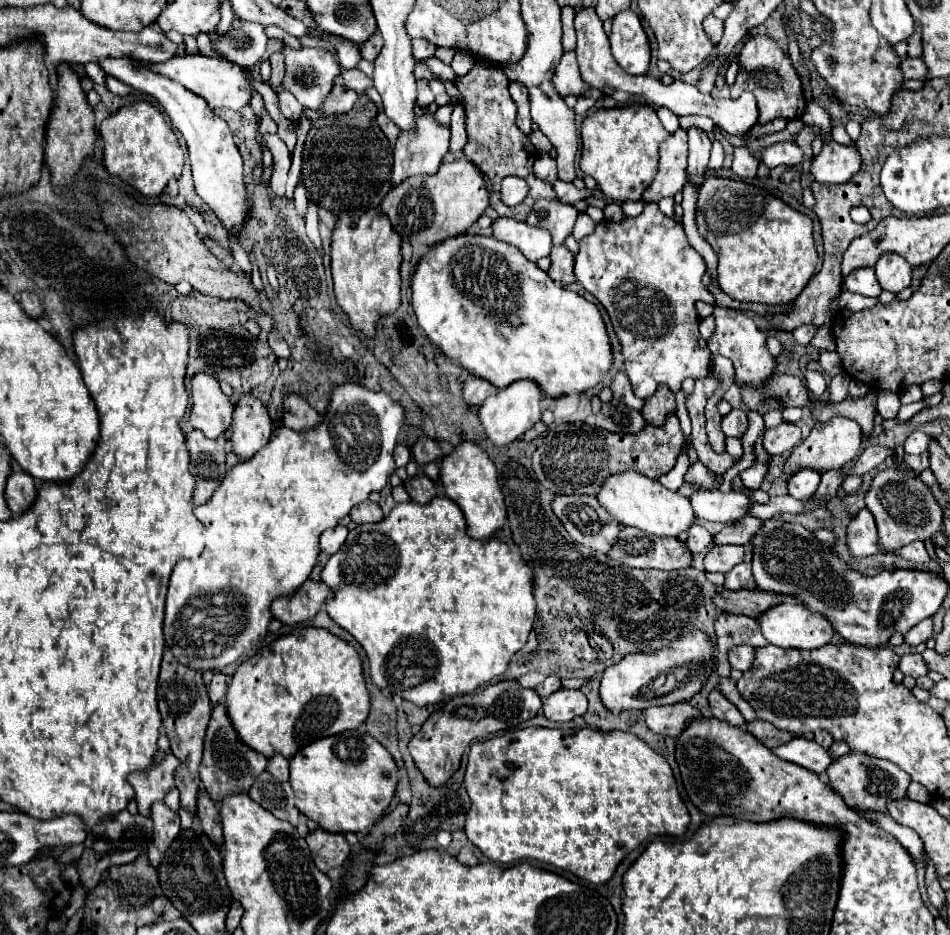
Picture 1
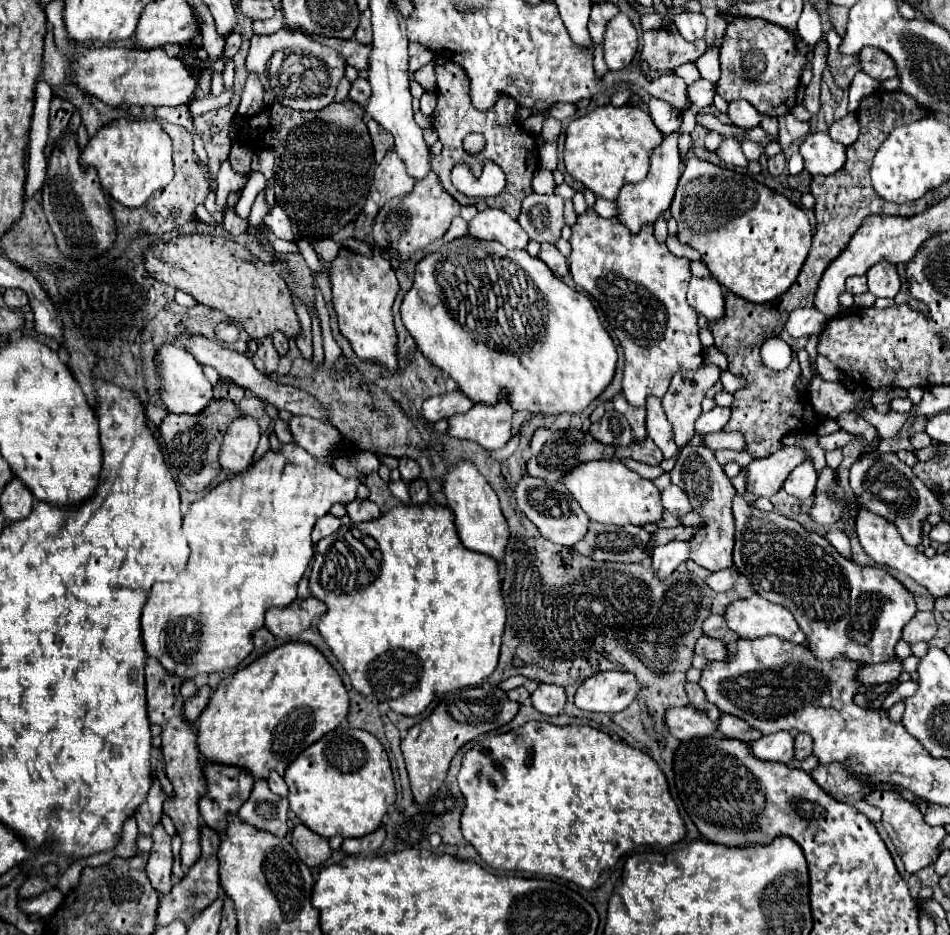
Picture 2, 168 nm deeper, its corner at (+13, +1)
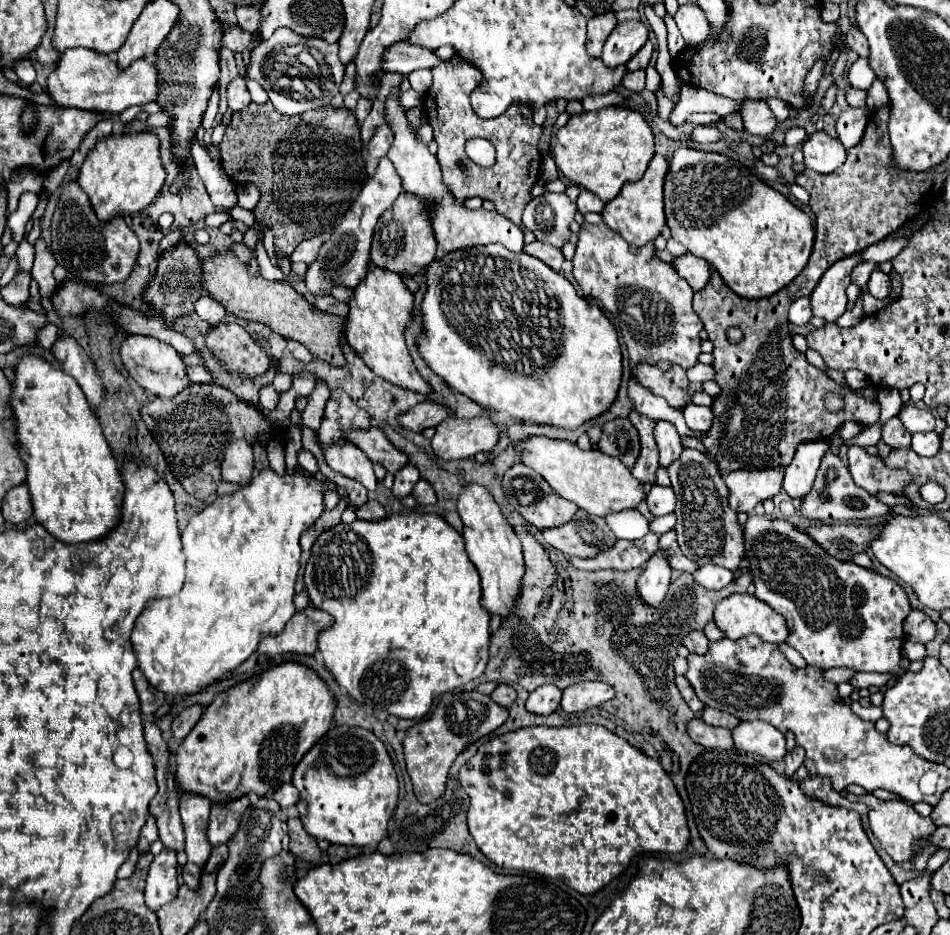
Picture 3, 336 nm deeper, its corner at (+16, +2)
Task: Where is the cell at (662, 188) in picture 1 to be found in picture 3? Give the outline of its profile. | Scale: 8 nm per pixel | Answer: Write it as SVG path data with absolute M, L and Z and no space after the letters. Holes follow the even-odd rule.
M654 155L646 173L642 175L642 179L634 181L634 183L626 183L622 187L622 191L612 201L608 201L602 211L604 223L608 227L612 227L614 231L618 231L634 247L642 247L646 243L652 243L662 233L662 227L666 225L664 203L662 203L662 189L664 189L666 171L668 171L668 159L662 155Z

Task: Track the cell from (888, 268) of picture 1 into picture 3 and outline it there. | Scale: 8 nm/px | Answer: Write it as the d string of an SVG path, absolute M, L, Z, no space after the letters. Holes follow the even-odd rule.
M878 269L872 271L872 277L868 281L868 291L876 299L886 299L890 293L890 277Z

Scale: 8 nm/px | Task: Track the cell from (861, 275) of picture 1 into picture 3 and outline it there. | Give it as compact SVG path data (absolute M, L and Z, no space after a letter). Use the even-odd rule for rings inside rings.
M860 263L860 265L856 265L854 269L852 269L852 283L856 283L860 289L864 289L866 287L866 283L868 283L868 279L870 279L870 273L876 269L876 265L874 263Z

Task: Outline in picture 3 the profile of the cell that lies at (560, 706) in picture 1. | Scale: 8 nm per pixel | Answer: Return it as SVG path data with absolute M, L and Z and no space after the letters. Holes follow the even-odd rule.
M544 685L528 695L526 709L534 715L550 715L560 707L560 699L562 699L562 691L558 687Z

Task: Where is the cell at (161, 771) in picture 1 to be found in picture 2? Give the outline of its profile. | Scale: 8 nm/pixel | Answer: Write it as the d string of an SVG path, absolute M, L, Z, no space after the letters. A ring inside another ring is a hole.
M153 774L153 784L149 788L149 794L145 798L145 802L137 808L135 818L137 818L137 826L139 826L139 834L151 834L153 826L159 824L161 818L161 810L163 810L163 800L165 800L165 792L161 782L157 780L157 776Z

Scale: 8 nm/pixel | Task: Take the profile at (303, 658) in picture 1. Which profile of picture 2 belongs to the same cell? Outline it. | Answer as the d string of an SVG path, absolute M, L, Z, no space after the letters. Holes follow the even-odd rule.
M287 642L271 652L259 656L249 666L225 676L213 692L207 708L199 716L197 744L205 760L233 764L267 778L271 770L279 774L295 760L299 752L319 740L323 734L335 730L349 712L349 696L341 676L329 660L307 642Z

